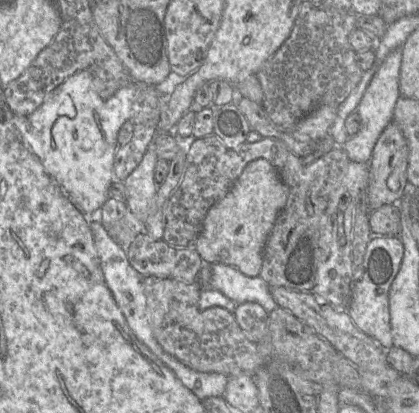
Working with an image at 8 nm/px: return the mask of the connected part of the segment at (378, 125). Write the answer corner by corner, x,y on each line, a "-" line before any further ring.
396,48
381,63
370,80
356,112
361,118
360,129
354,136
341,146
347,153
350,161
369,163
373,149
386,126
393,121
393,113
397,99
400,97
399,80
402,62
402,48

